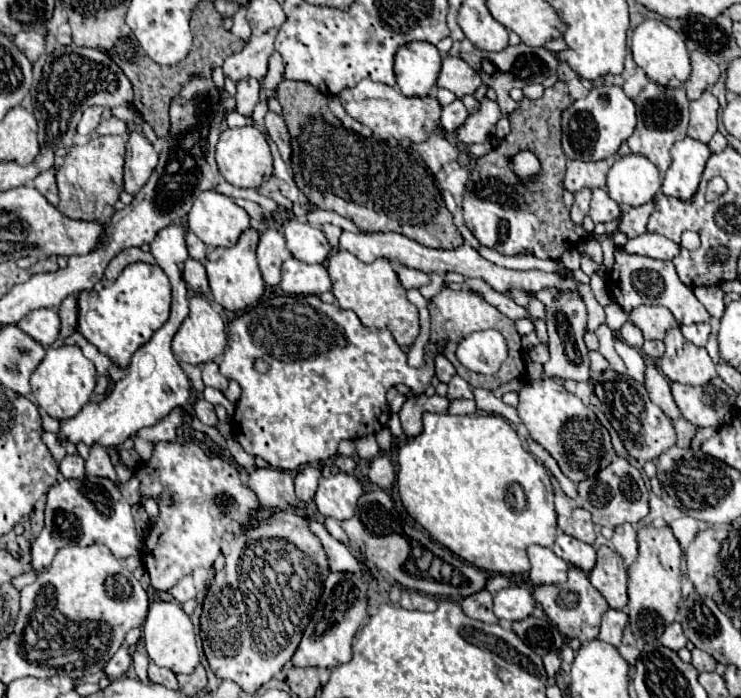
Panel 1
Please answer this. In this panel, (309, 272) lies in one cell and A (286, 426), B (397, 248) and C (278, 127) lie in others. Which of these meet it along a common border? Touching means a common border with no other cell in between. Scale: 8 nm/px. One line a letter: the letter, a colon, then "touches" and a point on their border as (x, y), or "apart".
A: touches (302, 294)
B: apart
C: apart

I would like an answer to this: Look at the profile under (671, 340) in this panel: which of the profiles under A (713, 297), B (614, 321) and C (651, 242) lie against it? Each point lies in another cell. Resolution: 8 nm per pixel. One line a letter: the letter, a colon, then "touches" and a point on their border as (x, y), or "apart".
A: apart
B: apart
C: apart

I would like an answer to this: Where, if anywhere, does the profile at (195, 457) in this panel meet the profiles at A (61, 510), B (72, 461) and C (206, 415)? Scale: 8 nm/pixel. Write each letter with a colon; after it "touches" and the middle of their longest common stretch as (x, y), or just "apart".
A: touches (123, 496)
B: apart
C: apart

